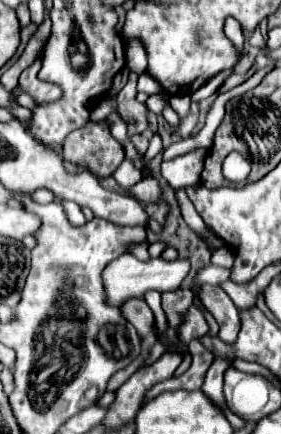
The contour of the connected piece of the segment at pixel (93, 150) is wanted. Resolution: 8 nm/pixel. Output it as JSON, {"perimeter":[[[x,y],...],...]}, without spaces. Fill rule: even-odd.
{"perimeter":[[[86,124],[64,140],[64,160],[86,164],[96,176],[110,176],[124,160],[124,148],[110,136],[108,124]]]}

